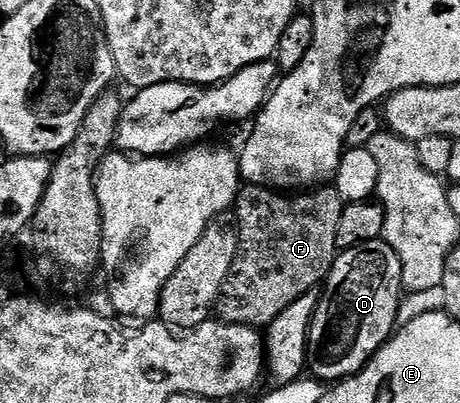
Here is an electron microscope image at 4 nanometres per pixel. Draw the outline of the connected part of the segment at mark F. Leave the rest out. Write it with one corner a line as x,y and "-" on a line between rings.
248,184
241,187
240,192
236,195
236,203
234,205
235,223
238,225
238,254
234,258
234,266
230,266
230,274
226,274
226,282
220,291
220,297
216,299
214,309
215,315
226,324
245,324
257,330
267,329
270,322
274,322
274,318
278,318
278,314
282,314
282,310
286,310
286,306
290,306
290,302
298,302
300,296
319,289
324,281
328,279
328,271
332,268
332,263
336,261
338,249
336,247
336,227
338,226
338,218
342,218
342,210
344,209
344,201
340,199
340,195
336,193
335,187
320,186
311,194
296,194
291,200
291,195
281,194
279,191
271,188
260,188
256,184

